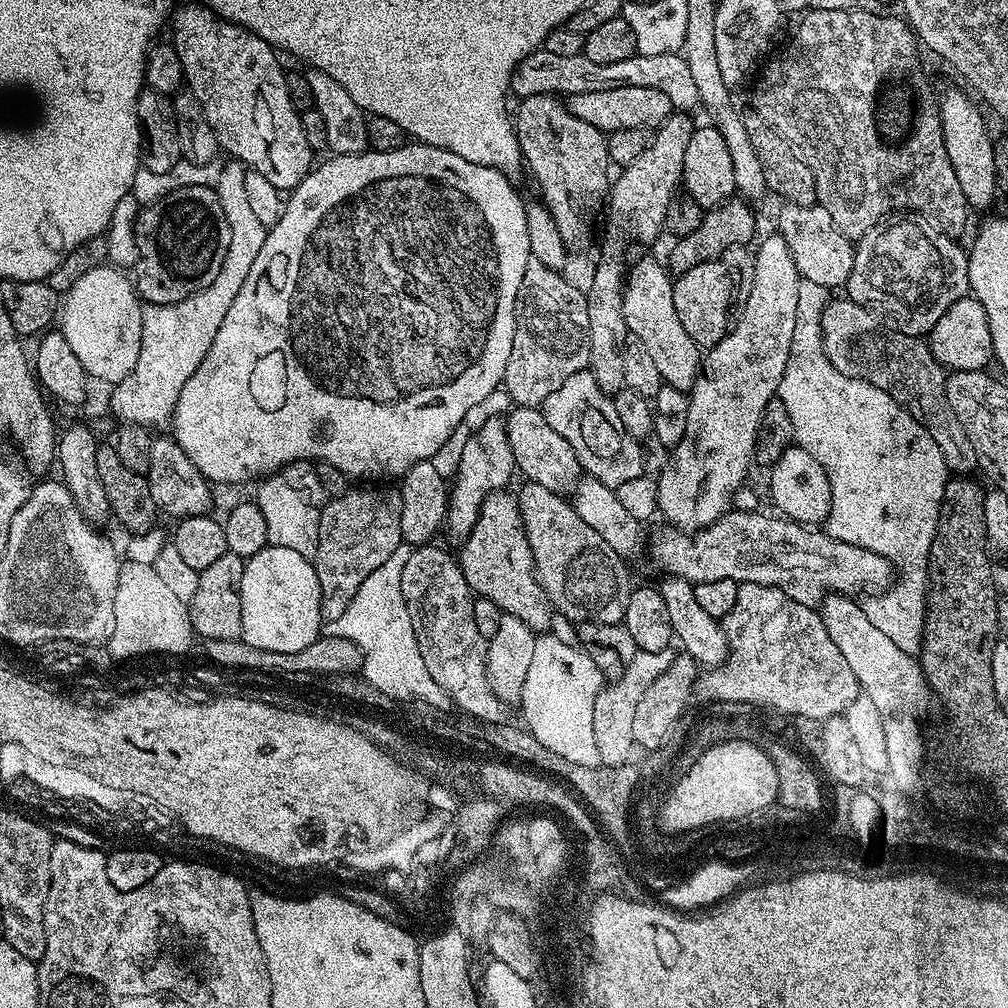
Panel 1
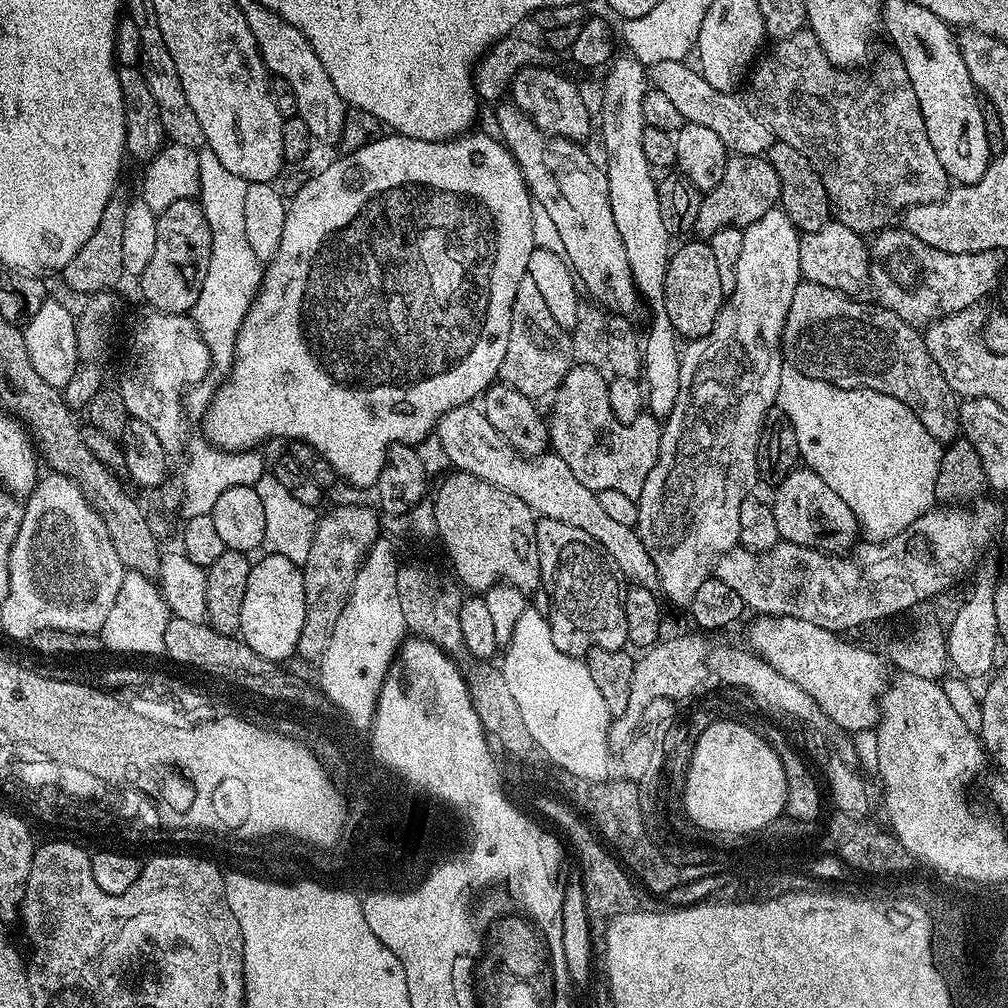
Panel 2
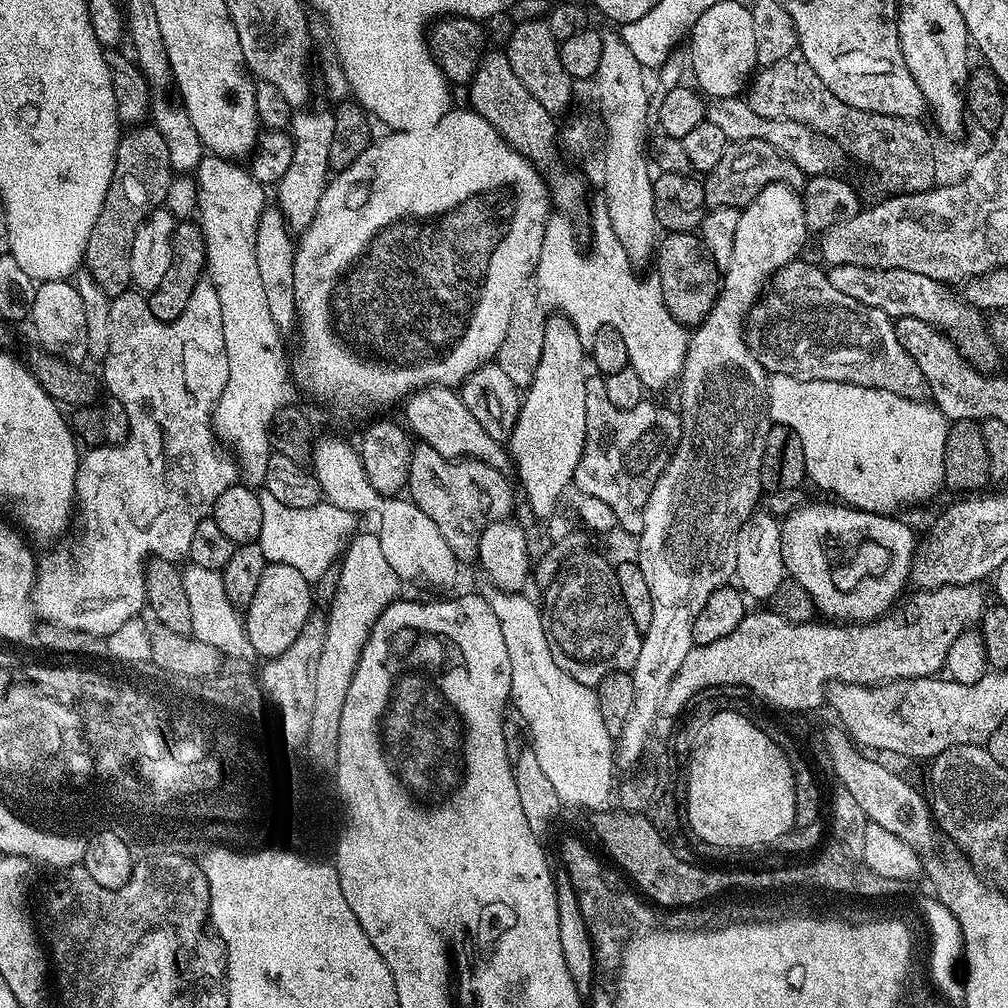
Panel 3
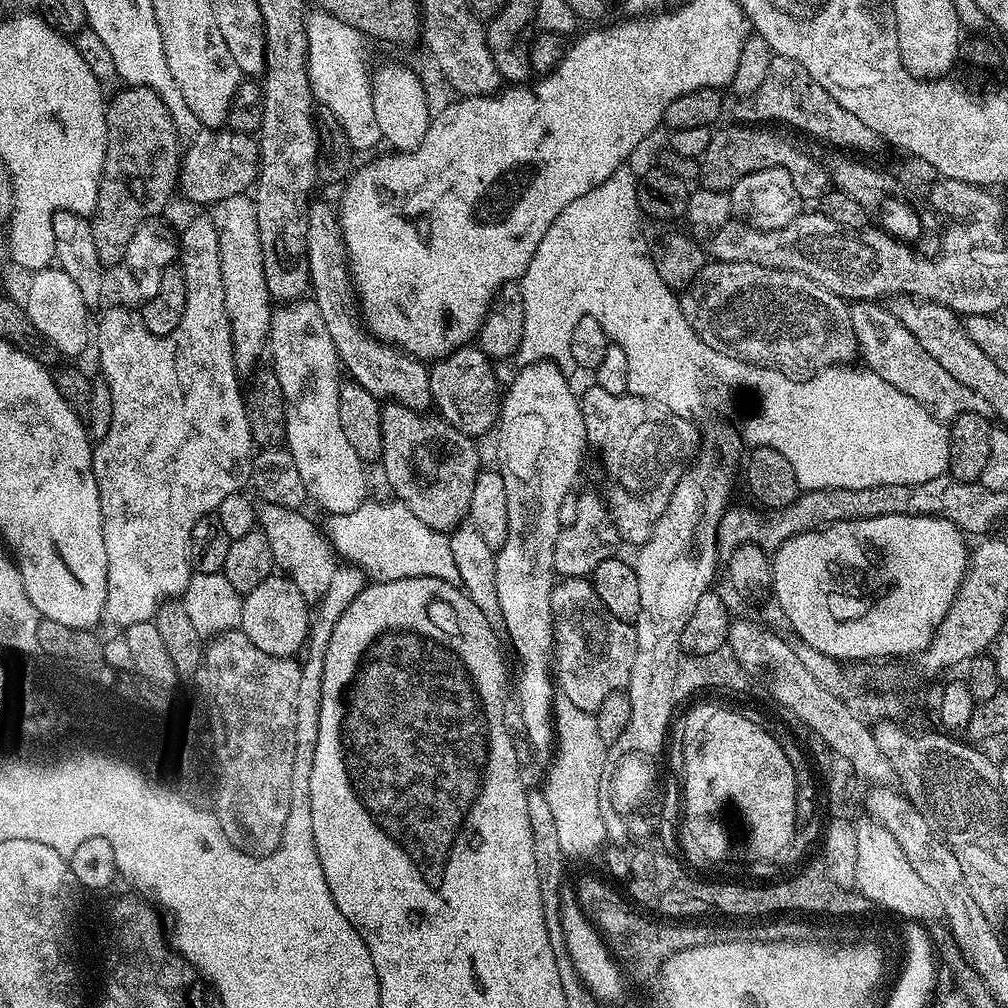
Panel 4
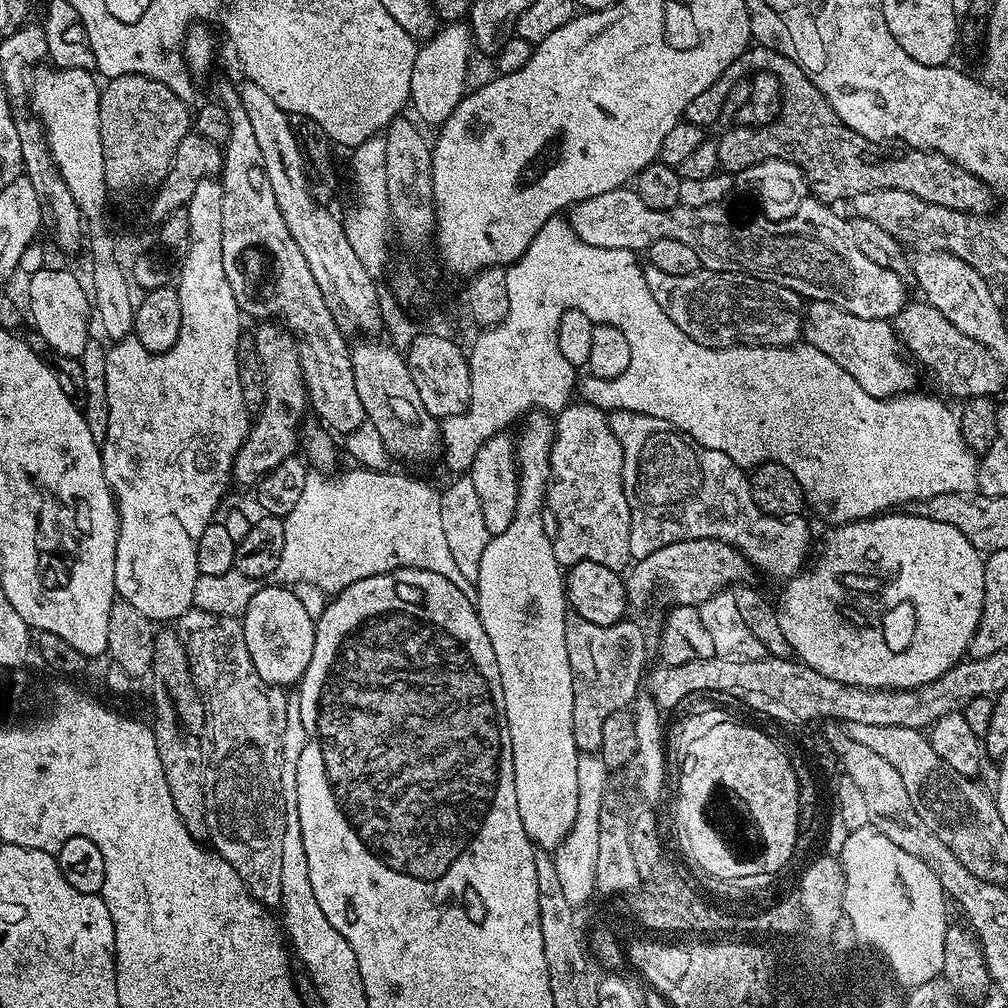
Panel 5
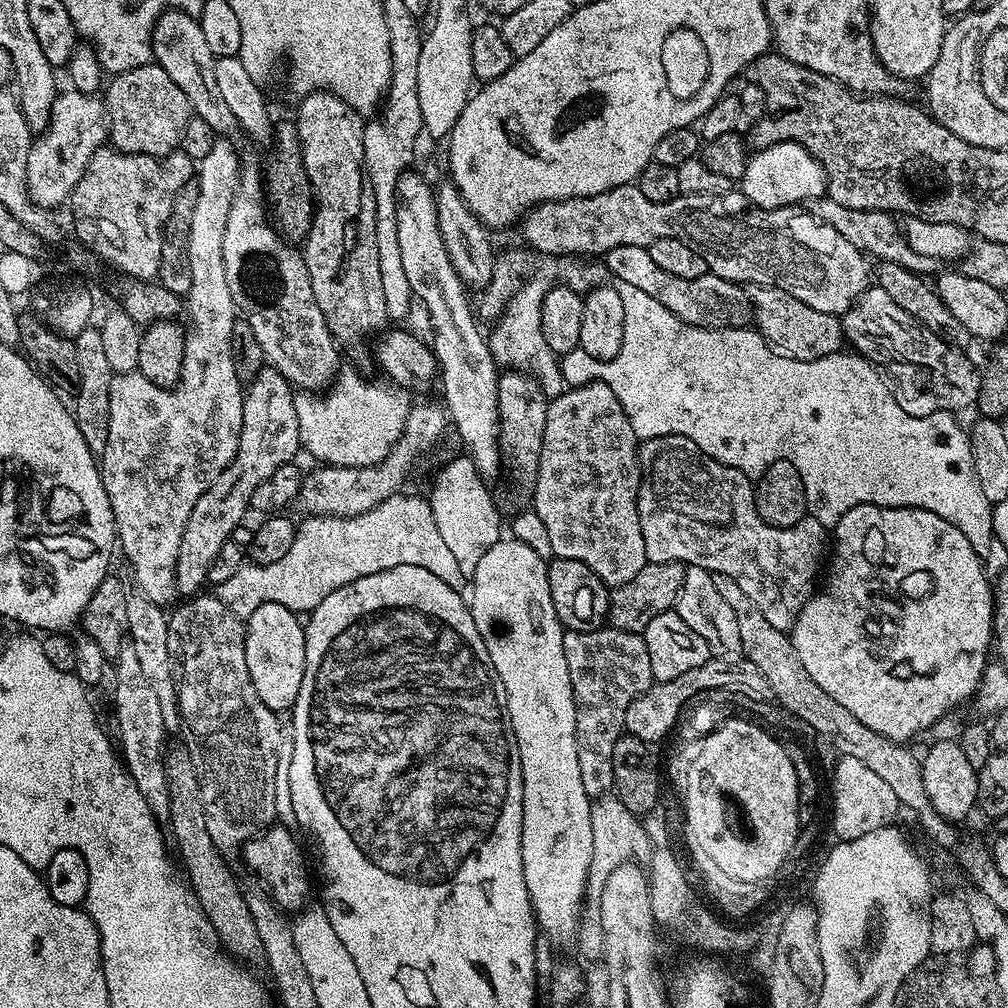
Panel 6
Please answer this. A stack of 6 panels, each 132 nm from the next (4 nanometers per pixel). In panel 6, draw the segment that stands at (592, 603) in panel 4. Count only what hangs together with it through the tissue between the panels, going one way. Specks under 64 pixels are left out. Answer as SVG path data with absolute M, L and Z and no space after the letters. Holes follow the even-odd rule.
M611 626L589 632L565 631L564 649L566 666L570 670L570 686L576 699L578 770L589 798L599 798L614 788L612 755L622 735L626 706L654 683L650 674L650 653L646 651L641 633Z

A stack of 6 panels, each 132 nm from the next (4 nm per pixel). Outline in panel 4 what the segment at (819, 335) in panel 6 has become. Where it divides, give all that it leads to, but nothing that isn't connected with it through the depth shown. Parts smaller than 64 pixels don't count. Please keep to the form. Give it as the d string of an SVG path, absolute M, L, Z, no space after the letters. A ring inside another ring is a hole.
M855 301L850 307L851 326L855 332L857 349L861 361L866 362L865 367L876 374L888 384L894 386L899 392L906 393L914 401L918 401L932 415L939 420L948 422L959 417L962 413L975 412L980 404L979 397L968 386L954 378L948 370L939 365L936 358L931 357L914 334L902 326L900 320L875 301Z

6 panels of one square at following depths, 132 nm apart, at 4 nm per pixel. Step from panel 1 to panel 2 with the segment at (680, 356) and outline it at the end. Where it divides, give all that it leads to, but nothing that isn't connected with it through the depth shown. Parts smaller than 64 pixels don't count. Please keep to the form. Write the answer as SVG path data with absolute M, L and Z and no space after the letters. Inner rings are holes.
M515 102L507 103L501 103L499 105L501 108L496 112L496 124L500 127L499 135L502 137L502 143L512 153L517 166L522 170L533 201L540 204L542 210L546 210L546 214L550 214L550 222L554 222L554 230L558 230L560 252L570 265L575 279L582 285L583 291L585 288L589 292L587 295L609 313L628 314L624 312L634 311L636 300L638 301L637 288L622 235L614 224L605 169L601 165L596 165L580 149L581 145L577 141L569 140L567 136L549 136Z

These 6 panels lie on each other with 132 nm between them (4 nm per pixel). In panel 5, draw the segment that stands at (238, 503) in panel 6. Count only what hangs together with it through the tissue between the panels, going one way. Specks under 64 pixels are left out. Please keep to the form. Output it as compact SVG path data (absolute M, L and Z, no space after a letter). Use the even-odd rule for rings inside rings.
M260 322L254 335L258 358L264 371L264 405L258 409L257 418L249 427L248 437L232 463L232 480L240 484L259 485L260 479L278 462L286 462L298 448L302 436L300 419L309 411L308 394L304 386L304 371L300 369L300 355L296 337L280 322Z

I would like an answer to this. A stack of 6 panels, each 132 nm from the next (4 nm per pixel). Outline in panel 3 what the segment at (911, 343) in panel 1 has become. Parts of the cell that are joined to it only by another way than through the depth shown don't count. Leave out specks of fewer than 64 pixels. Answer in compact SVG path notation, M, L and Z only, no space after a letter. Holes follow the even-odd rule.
M804 258L792 260L772 275L762 295L748 309L742 325L744 341L765 373L786 374L799 380L846 382L890 390L890 394L898 394L902 398L924 400L929 395L927 383L913 358L895 337L893 317L862 302L854 302L854 298L842 294L842 290L834 290L825 269L820 268L807 264Z

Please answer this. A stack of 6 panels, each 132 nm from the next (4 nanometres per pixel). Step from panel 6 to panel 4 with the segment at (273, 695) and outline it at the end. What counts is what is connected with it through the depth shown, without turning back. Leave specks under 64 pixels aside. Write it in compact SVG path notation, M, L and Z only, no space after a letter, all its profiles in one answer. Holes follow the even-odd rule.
M273 574L266 577L243 597L243 601L240 628L258 650L275 656L295 657L296 651L305 647L310 625L310 601L287 576Z

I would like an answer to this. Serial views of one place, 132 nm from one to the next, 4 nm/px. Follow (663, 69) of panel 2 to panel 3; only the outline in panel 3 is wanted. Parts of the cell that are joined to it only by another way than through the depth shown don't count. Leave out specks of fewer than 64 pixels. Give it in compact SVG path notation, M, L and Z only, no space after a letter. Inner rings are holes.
M721 96L713 99L706 108L706 118L726 134L729 142L733 140L761 140L770 142L774 150L778 150L790 162L794 162L804 174L822 176L839 173L842 166L843 153L832 142L819 133L808 128L804 123L793 120L779 120L778 118L762 118L750 110L747 99L740 96Z

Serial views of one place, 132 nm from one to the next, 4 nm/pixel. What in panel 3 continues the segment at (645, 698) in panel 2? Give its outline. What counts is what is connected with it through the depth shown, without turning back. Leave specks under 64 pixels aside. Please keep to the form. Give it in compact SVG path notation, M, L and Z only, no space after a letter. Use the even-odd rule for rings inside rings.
M955 584L920 590L915 593L917 596L910 597L908 601L905 599L877 620L852 622L847 626L840 622L796 623L788 620L779 611L749 611L742 618L742 622L738 622L734 634L718 638L718 642L697 644L689 650L678 668L676 677L669 684L663 703L663 715L676 716L683 708L685 711L691 705L694 694L707 688L749 688L754 695L769 700L774 707L784 708L785 713L791 714L801 705L816 704L816 701L820 700L820 691L831 682L879 686L890 680L914 680L923 676L936 676L945 667L954 640L981 623L986 611L982 589L983 587L975 584Z

